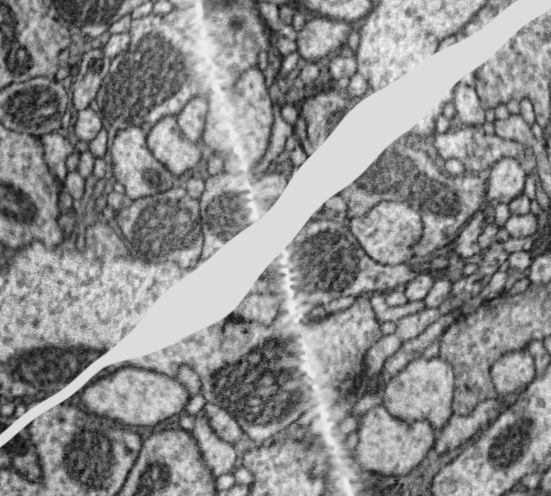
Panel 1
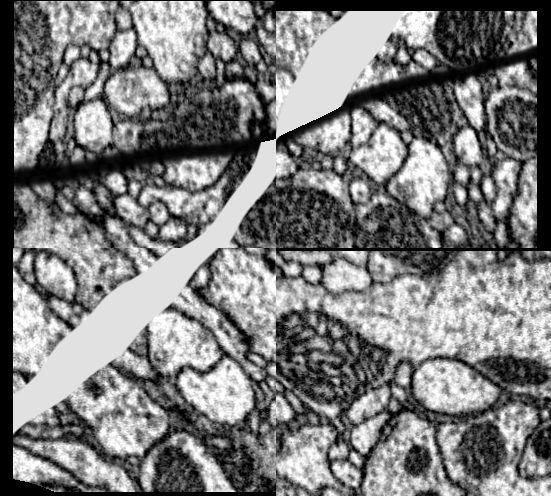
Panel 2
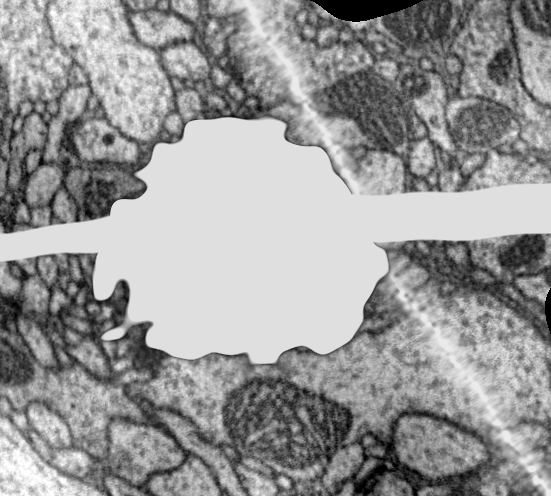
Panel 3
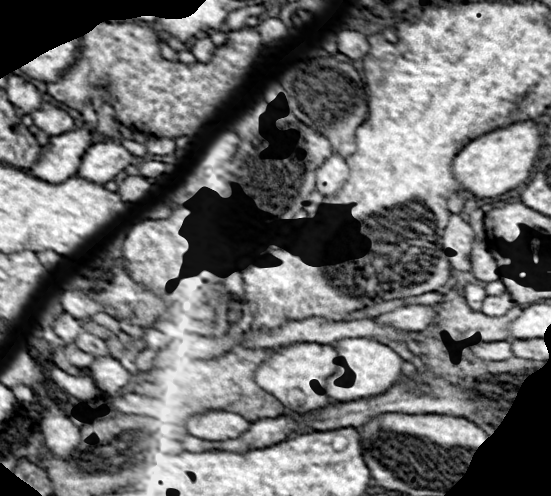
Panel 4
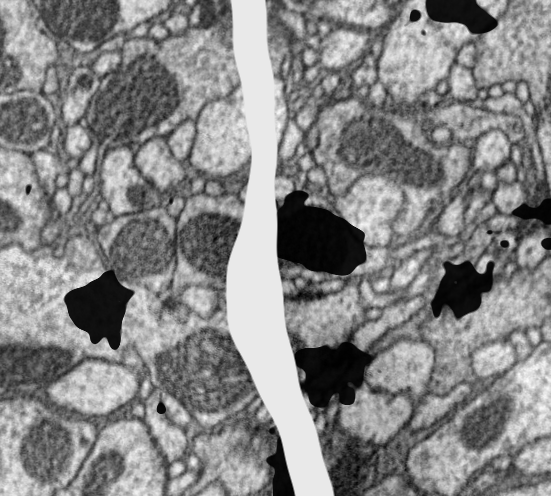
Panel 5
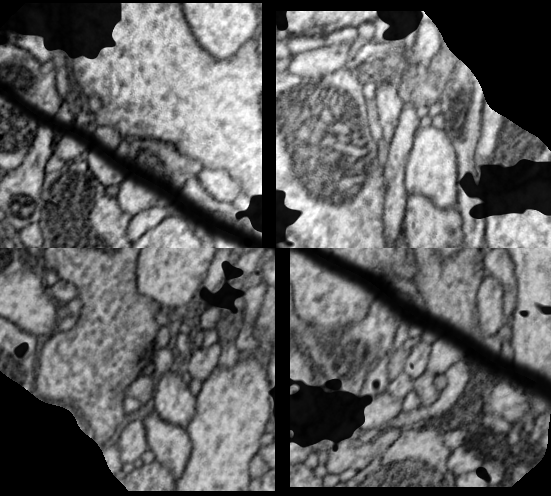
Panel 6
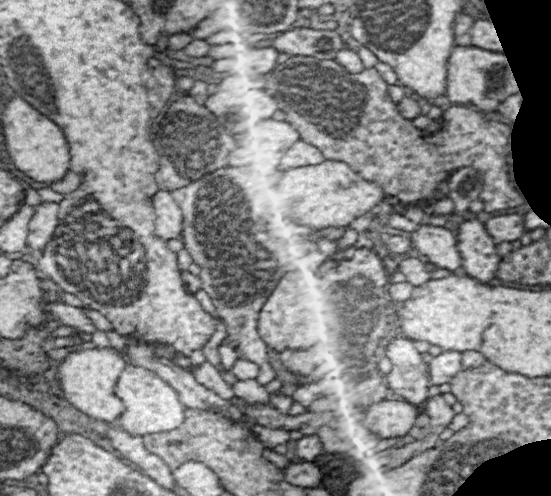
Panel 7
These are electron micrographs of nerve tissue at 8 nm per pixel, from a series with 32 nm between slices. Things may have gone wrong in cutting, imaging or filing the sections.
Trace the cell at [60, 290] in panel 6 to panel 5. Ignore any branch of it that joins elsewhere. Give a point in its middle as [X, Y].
[177, 23]

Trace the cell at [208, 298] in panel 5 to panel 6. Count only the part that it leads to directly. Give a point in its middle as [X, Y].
[218, 183]

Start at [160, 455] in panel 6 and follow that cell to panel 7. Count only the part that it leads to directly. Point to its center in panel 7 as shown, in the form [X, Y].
[480, 256]

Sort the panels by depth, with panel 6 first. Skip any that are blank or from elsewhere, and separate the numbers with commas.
6, 3, 4, 2, 7, 1, 5

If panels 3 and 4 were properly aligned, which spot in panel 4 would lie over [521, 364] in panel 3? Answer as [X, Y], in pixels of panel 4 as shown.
[513, 40]

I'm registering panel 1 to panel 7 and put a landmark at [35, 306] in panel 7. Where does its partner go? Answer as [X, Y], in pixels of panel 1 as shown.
[295, 459]

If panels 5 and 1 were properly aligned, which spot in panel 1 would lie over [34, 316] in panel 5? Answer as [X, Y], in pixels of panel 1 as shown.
[62, 315]

